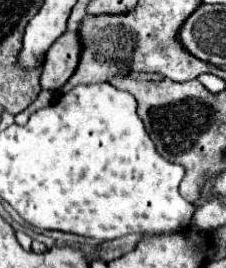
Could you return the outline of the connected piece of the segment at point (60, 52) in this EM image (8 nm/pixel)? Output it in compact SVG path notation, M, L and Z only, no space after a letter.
M64 32L58 42L48 50L42 64L40 86L42 90L60 90L64 82L74 74L80 58L80 42L76 32Z

